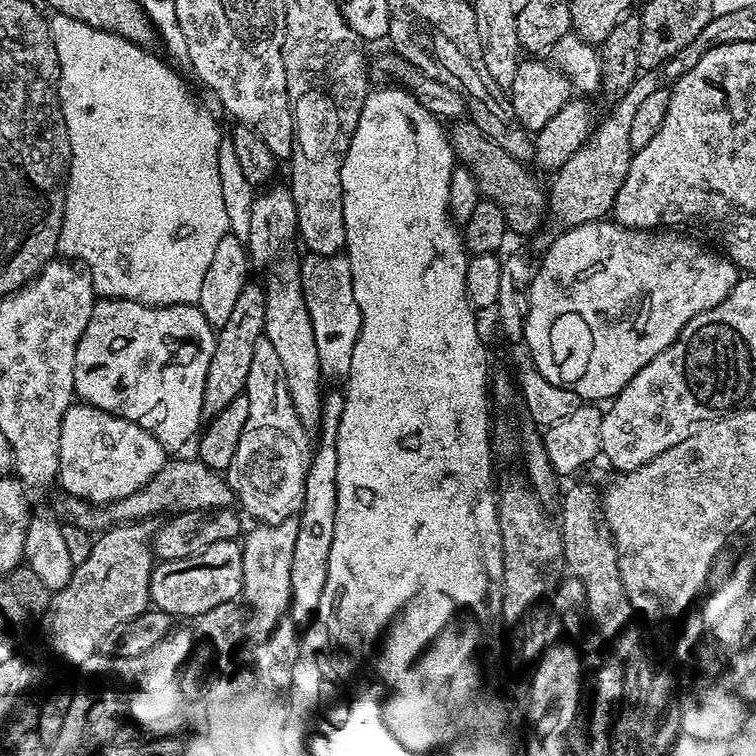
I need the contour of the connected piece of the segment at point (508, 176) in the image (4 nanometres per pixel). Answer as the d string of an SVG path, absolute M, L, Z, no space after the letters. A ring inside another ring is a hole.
M461 118L451 125L450 139L453 157L474 174L481 197L498 205L513 233L528 236L540 223L545 223L549 193L544 184L540 185L528 173L529 165L525 161L510 158L506 150L494 146L494 142L490 142L490 138L486 138L486 134L482 134L468 118Z

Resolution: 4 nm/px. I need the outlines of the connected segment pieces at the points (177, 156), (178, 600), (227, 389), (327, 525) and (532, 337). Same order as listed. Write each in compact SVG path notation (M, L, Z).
M65 16L51 25L54 46L60 63L60 105L66 118L66 130L72 157L68 160L68 179L64 190L64 221L58 238L61 257L79 260L92 275L97 297L113 300L133 300L139 304L150 304L154 308L165 308L175 304L199 305L202 294L202 278L210 270L214 250L218 242L229 235L226 206L222 203L222 182L218 182L218 150L222 133L216 120L200 108L200 104L188 93L184 80L172 68L167 68L147 47L135 44L116 32L103 32L86 22L78 22Z
M236 540L214 542L190 558L161 560L153 567L150 578L150 598L155 607L174 618L195 618L222 606L222 602L236 600L242 593L242 547Z
M249 282L238 294L237 304L233 307L224 324L219 327L209 369L206 370L205 389L203 391L203 414L206 418L217 416L233 402L234 398L243 395L246 380L249 377L251 355L254 346L263 337L265 326L265 294L263 287Z
M329 391L322 402L320 444L315 445L310 470L306 474L304 504L298 513L298 538L294 541L294 559L290 561L290 618L298 626L307 626L322 602L330 562L330 542L334 542L334 510L338 510L338 422L342 418L343 391Z
M603 218L596 221L590 221L588 224L576 225L573 228L561 231L560 237L553 242L548 248L548 253L544 256L544 261L538 264L532 278L532 289L530 290L530 310L528 317L524 323L524 334L522 337L523 343L528 343L528 348L532 351L531 367L538 369L542 374L542 378L546 378L546 382L554 382L554 386L562 386L563 388L571 388L579 385L579 380L584 376L584 392L582 388L582 396L588 402L600 402L596 400L604 400L603 402L611 401L612 397L617 396L626 386L626 382L630 382L630 378L634 378L634 374L638 374L638 370L642 370L642 366L646 366L646 362L650 362L650 358L658 358L658 354L662 354L662 350L666 350L666 346L670 346L678 338L678 334L686 326L686 322L690 322L690 318L694 318L698 314L702 314L706 310L710 310L714 306L718 306L730 294L730 290L736 285L738 279L738 269L727 256L719 251L713 250L711 247L703 248L696 240L691 240L688 236L679 236L681 233L676 230L641 230L639 228L624 228L622 225L613 222L611 219Z

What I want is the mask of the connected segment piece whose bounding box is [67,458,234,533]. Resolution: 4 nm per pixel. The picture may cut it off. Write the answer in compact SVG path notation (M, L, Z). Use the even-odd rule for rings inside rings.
M172 458L164 463L162 470L158 470L158 474L146 482L146 486L142 486L142 490L138 490L134 494L130 494L126 498L116 500L113 504L106 504L103 506L96 506L75 498L69 499L68 512L71 523L82 526L90 533L95 533L97 530L111 528L114 524L126 524L129 522L144 522L149 518L148 516L156 516L159 512L168 512L166 514L181 512L189 512L195 508L226 508L233 503L234 495L232 489L228 486L228 481L221 473L215 472L213 468L207 468L204 463L198 458L192 460L176 460L180 458Z

